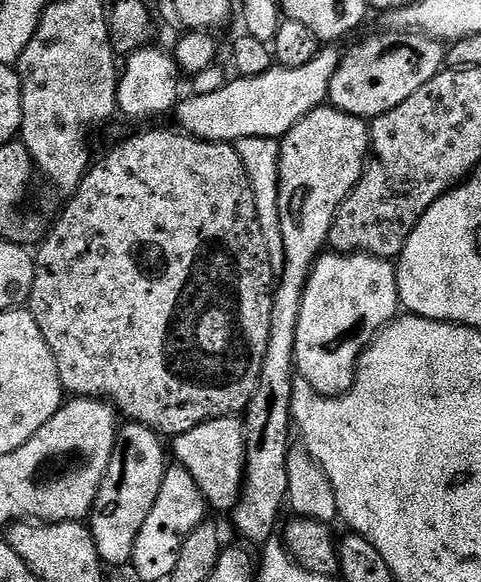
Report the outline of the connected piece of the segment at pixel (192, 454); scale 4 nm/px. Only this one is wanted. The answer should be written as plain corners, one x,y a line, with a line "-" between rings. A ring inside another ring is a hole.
221,416
173,437
172,456
173,459
174,456
178,459
175,461
181,468
188,470
188,474
192,474
192,478
196,478
202,491
202,497
213,511
215,508
218,512
233,513
239,498
242,496
242,482
246,475
246,429
241,419
233,416

